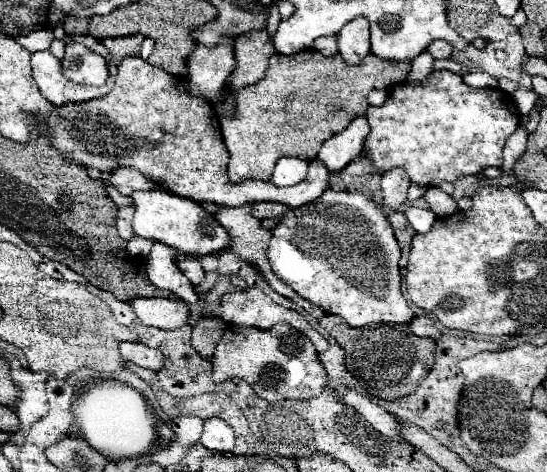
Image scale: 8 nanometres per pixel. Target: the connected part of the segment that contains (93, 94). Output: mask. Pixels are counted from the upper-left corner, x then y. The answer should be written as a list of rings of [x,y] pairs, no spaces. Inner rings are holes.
[[[33,52],[31,54],[31,74],[41,90],[41,94],[55,106],[65,106],[71,102],[87,102],[93,98],[107,96],[107,92],[113,88],[113,78],[115,78],[117,68],[109,68],[109,80],[99,86],[75,86],[73,82],[67,82],[63,74],[59,74],[59,60],[49,52]]]

